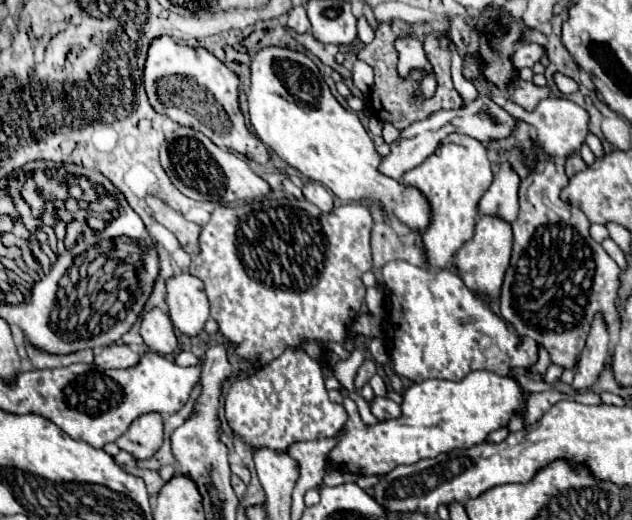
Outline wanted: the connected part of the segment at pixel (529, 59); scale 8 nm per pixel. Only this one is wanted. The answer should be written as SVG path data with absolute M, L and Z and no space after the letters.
M528 43L528 45L518 45L516 51L510 55L510 63L514 69L522 69L524 63L526 67L532 67L540 57L544 55L544 49L536 43Z

